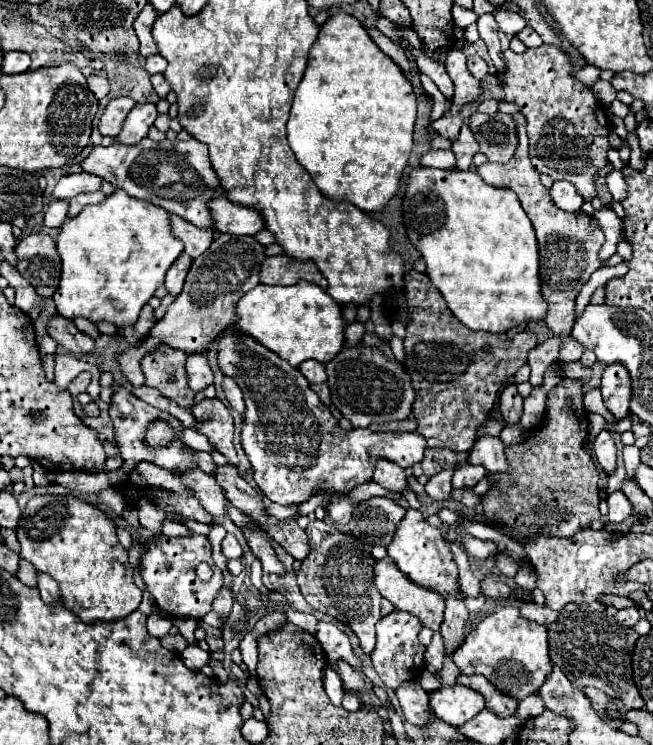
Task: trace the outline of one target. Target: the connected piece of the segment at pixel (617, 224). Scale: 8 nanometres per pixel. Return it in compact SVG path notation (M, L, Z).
M599 210L595 212L593 216L601 230L605 232L605 244L601 246L601 252L599 252L599 260L601 260L601 266L607 266L607 260L615 254L615 246L623 240L623 222L617 218L617 214L613 210Z

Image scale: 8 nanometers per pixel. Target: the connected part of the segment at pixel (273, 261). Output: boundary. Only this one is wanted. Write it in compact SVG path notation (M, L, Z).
M271 256L271 258L265 258L265 262L261 262L261 276L259 276L261 284L291 286L299 282L301 278L319 284L323 290L327 288L325 278L319 274L317 266L311 262L293 262L285 256Z

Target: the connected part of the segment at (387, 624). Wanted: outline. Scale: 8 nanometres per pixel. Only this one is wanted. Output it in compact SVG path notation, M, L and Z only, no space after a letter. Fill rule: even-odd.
M399 610L391 612L389 616L377 622L377 646L371 654L371 662L373 662L375 672L379 674L379 678L389 690L397 690L403 682L417 680L419 674L423 672L425 646L417 640L417 634L421 628L423 626L415 616L407 612L399 612Z

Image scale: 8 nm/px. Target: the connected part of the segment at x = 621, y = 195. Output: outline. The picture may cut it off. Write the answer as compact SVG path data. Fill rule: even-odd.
M615 170L605 180L607 180L607 186L609 186L609 192L613 194L613 200L615 202L623 202L627 198L627 184L625 184L623 174Z

